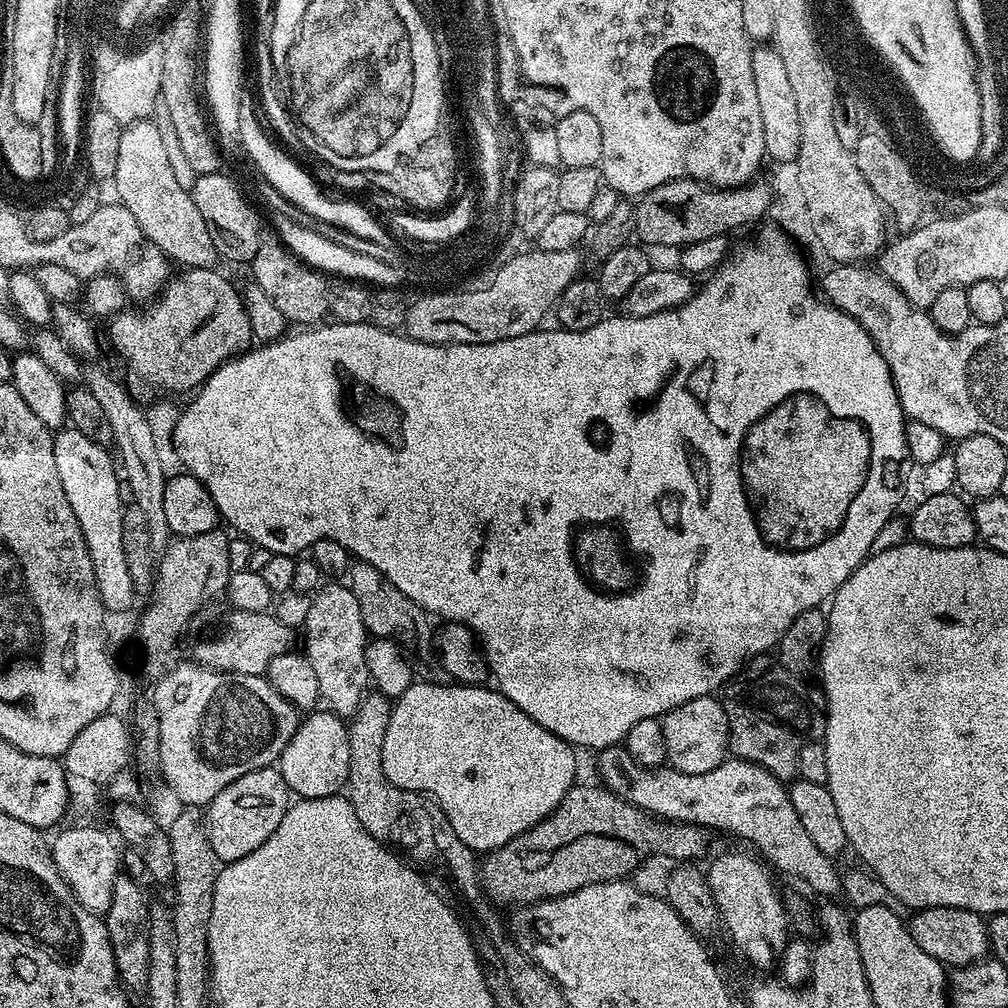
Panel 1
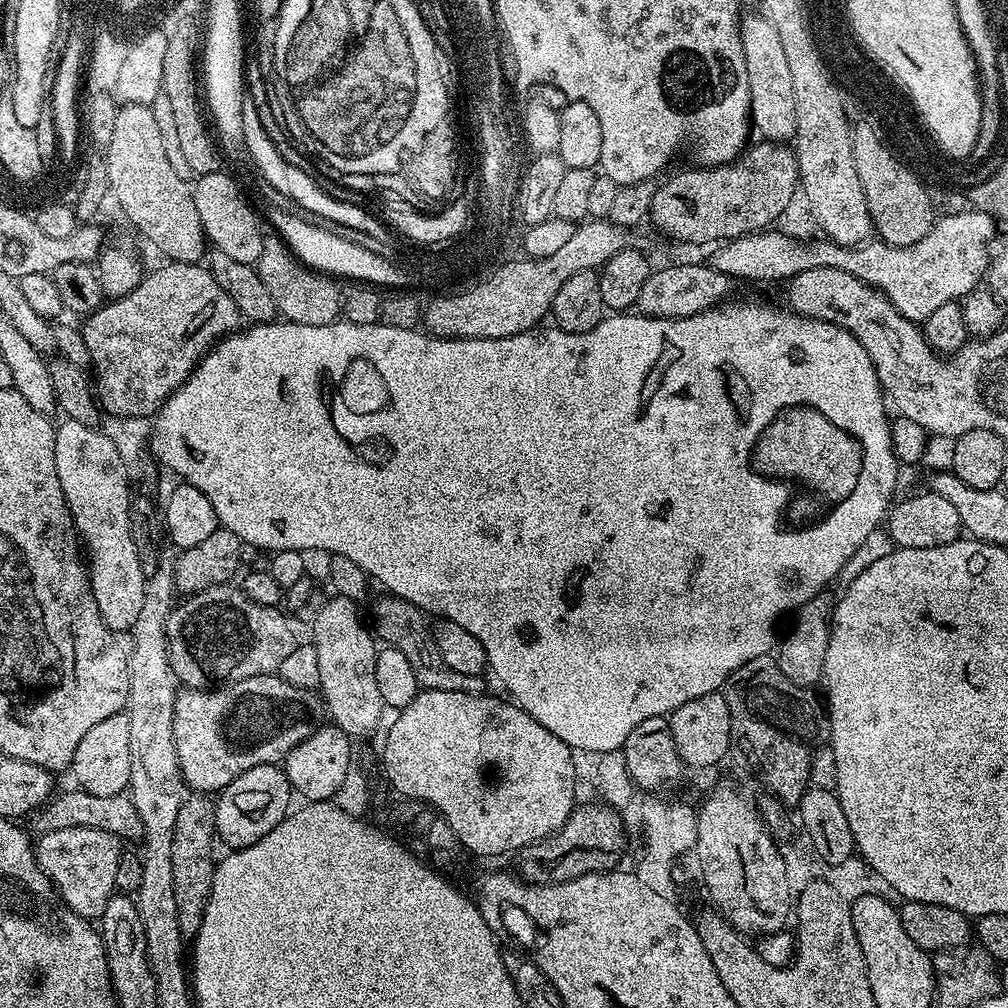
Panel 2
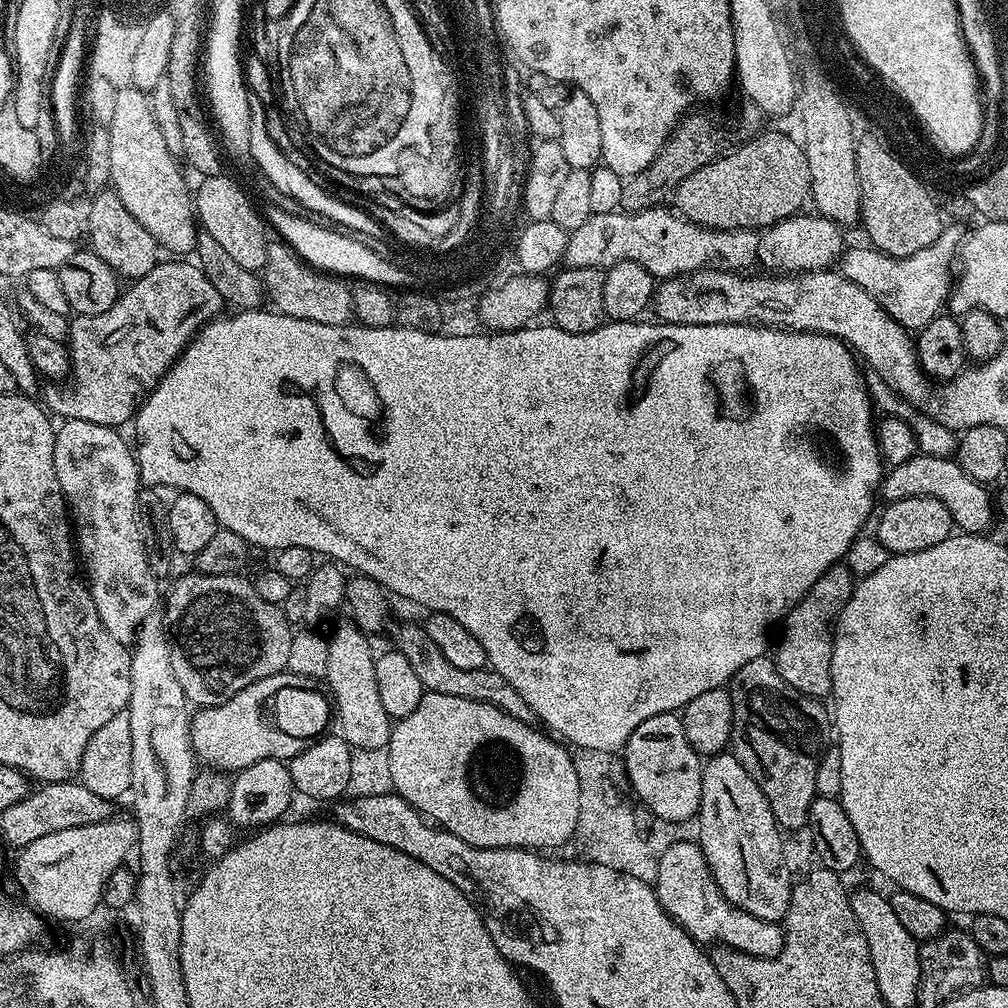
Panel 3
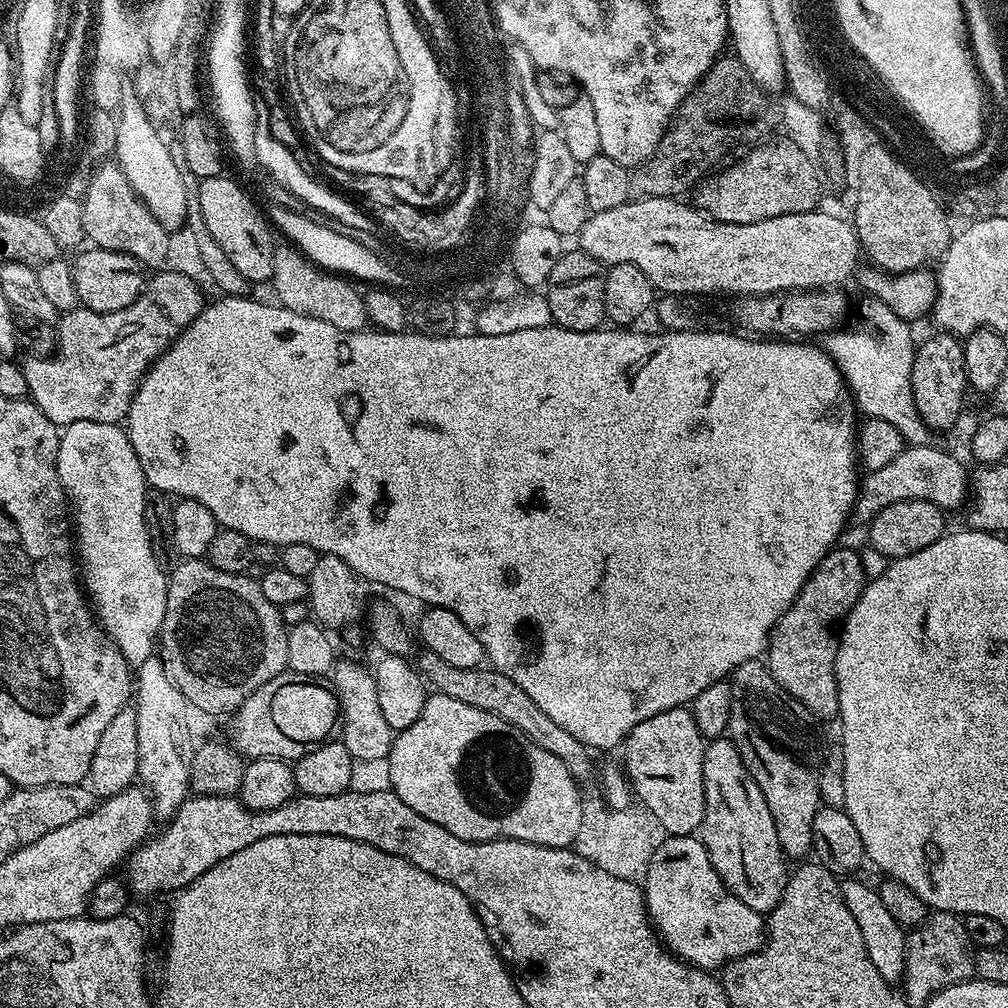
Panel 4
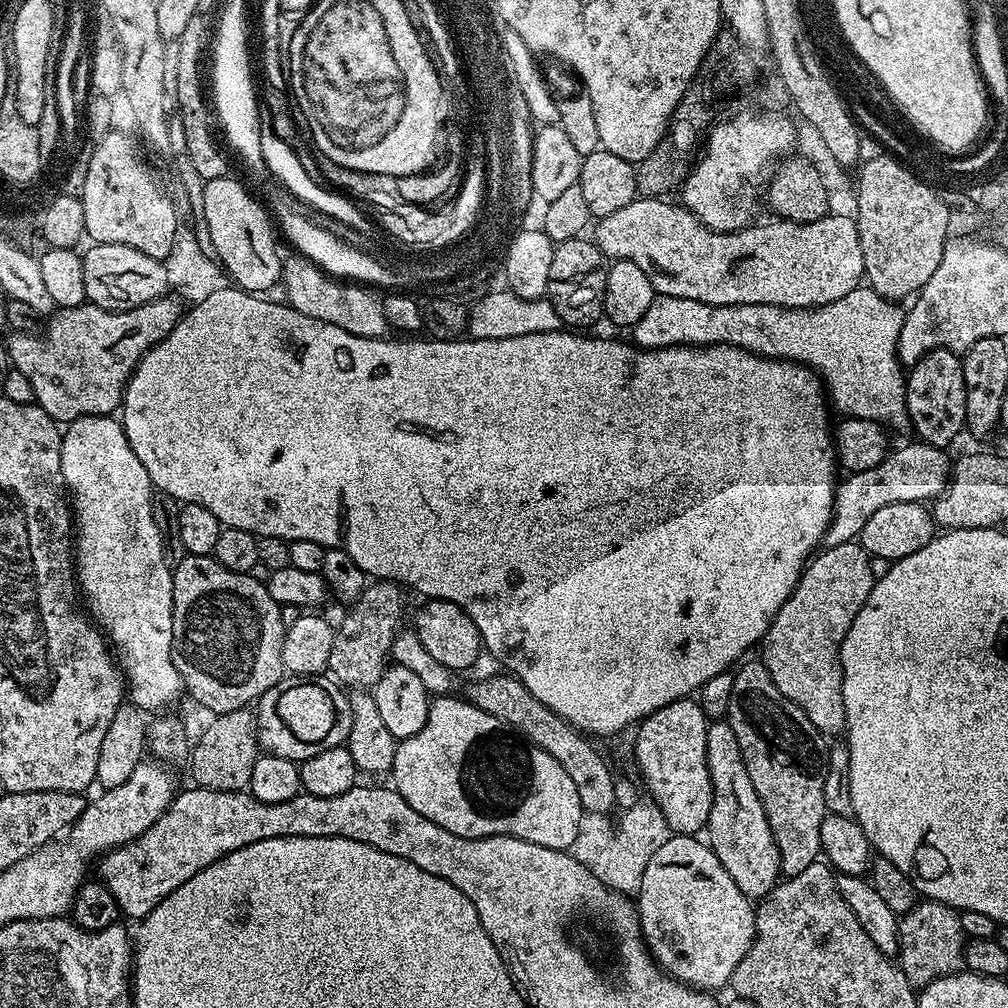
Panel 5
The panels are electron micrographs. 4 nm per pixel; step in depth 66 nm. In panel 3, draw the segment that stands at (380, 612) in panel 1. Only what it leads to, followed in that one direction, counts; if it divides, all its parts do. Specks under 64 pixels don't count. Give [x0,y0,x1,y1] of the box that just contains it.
[394,623,536,724]

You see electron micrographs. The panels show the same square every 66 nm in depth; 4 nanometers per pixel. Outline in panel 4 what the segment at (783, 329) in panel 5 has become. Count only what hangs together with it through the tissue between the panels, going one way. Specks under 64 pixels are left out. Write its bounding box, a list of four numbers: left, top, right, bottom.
[822,295,934,445]

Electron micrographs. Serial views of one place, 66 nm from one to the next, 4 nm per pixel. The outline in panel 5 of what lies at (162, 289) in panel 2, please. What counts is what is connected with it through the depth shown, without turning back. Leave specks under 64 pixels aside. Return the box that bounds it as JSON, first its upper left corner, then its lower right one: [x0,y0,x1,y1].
[6,294,182,422]

